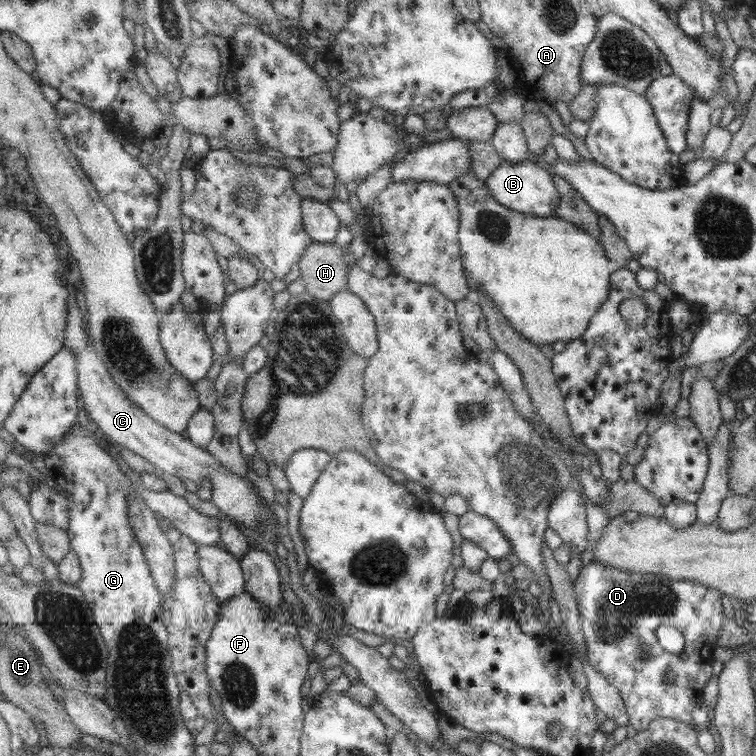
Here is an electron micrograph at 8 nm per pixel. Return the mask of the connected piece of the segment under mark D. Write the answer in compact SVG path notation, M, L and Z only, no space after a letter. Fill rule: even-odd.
M591 560L581 566L572 585L579 613L582 637L586 646L586 660L606 681L617 689L623 701L630 731L645 730L654 718L670 718L691 725L691 710L702 700L701 691L711 673L712 649L716 647L715 634L723 620L721 597L723 594L712 587L691 583L683 579L670 579L662 574L628 573L624 570L603 566ZM662 624L675 627L685 639L679 655L663 650L655 638L655 629ZM640 646L648 648L648 659L640 659ZM665 673L671 673L673 684L663 684Z

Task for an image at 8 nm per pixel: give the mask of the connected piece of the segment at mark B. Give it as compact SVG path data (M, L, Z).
M525 159L516 163L505 160L499 168L486 180L493 196L509 210L521 211L539 217L553 216L559 208L560 193L551 181L552 176L544 168L537 166L533 159Z

